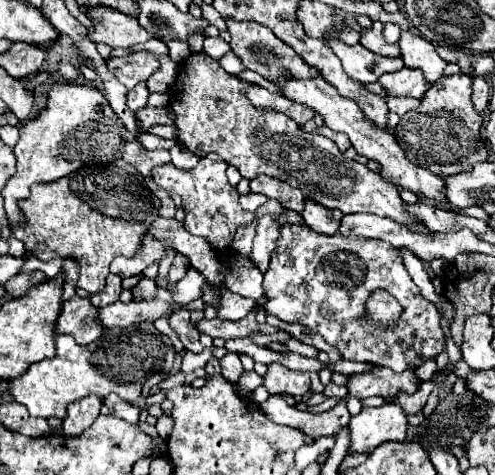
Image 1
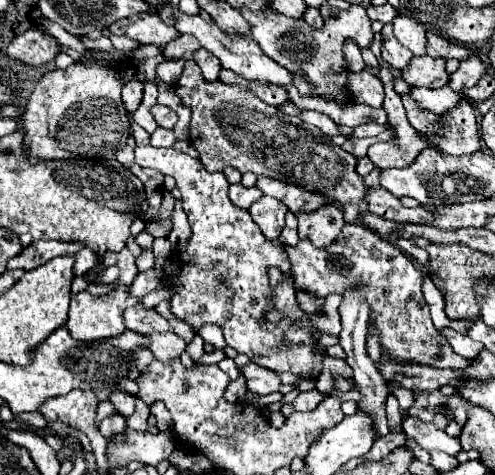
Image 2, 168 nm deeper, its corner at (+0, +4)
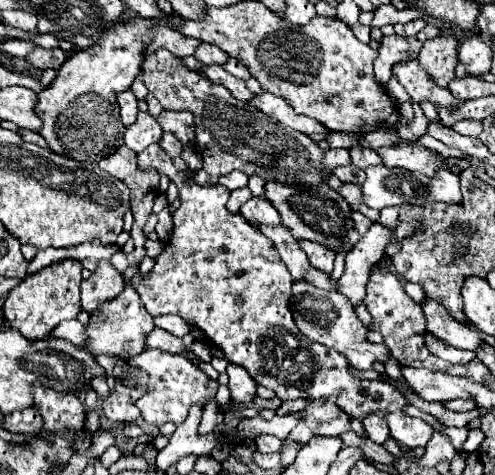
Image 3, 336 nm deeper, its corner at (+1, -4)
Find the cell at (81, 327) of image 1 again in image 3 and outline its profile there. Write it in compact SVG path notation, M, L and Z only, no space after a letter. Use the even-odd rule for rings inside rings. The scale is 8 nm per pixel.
M125 288L119 296L115 296L113 300L107 300L105 304L101 304L101 308L97 312L93 312L89 316L89 322L85 326L87 340L85 340L83 348L87 352L91 352L93 356L117 354L127 360L127 358L135 356L137 352L145 350L145 332L149 332L151 328L153 328L153 320L149 316L149 312L145 310L145 306L141 304L137 290Z

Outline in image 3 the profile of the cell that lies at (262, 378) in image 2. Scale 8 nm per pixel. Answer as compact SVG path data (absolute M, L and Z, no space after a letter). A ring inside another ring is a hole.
M229 364L229 366L227 366L227 374L229 374L229 384L227 384L227 386L229 386L229 390L231 390L233 402L253 404L257 384L255 384L253 378L245 372L245 368L237 368L235 364Z

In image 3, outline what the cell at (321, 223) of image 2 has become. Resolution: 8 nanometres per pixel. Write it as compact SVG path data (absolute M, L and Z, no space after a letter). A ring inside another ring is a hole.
M299 240L299 246L301 246L301 250L307 254L307 258L309 258L309 262L311 262L313 268L331 274L331 270L333 270L333 260L335 260L335 254L337 254L335 250L327 248L325 244L311 242L311 240Z

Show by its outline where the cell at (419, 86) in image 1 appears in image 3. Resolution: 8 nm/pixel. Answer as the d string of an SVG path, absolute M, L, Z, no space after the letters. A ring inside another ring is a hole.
M443 28L443 36L437 40L427 40L421 48L421 56L417 58L425 72L435 80L437 86L447 88L455 78L457 64L457 40L453 38L449 28Z

